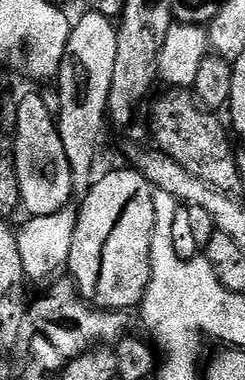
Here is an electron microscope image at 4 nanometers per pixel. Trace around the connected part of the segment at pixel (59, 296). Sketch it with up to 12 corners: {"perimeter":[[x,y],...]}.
{"perimeter":[[62,278],[28,316],[66,360],[115,345],[129,311],[94,308]]}

